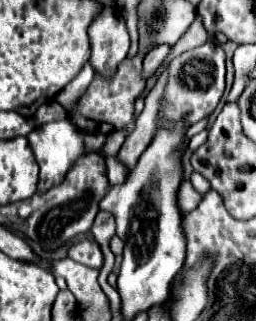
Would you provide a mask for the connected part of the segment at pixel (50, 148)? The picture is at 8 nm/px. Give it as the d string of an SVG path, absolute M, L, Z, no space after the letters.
M67 119L63 121L55 121L55 123L45 123L41 127L37 127L33 133L27 135L29 143L31 143L31 149L35 153L35 159L41 167L39 171L39 183L37 183L37 191L43 193L55 185L59 185L67 171L75 165L75 161L79 157L83 157L87 153L87 147L85 147L85 135Z

